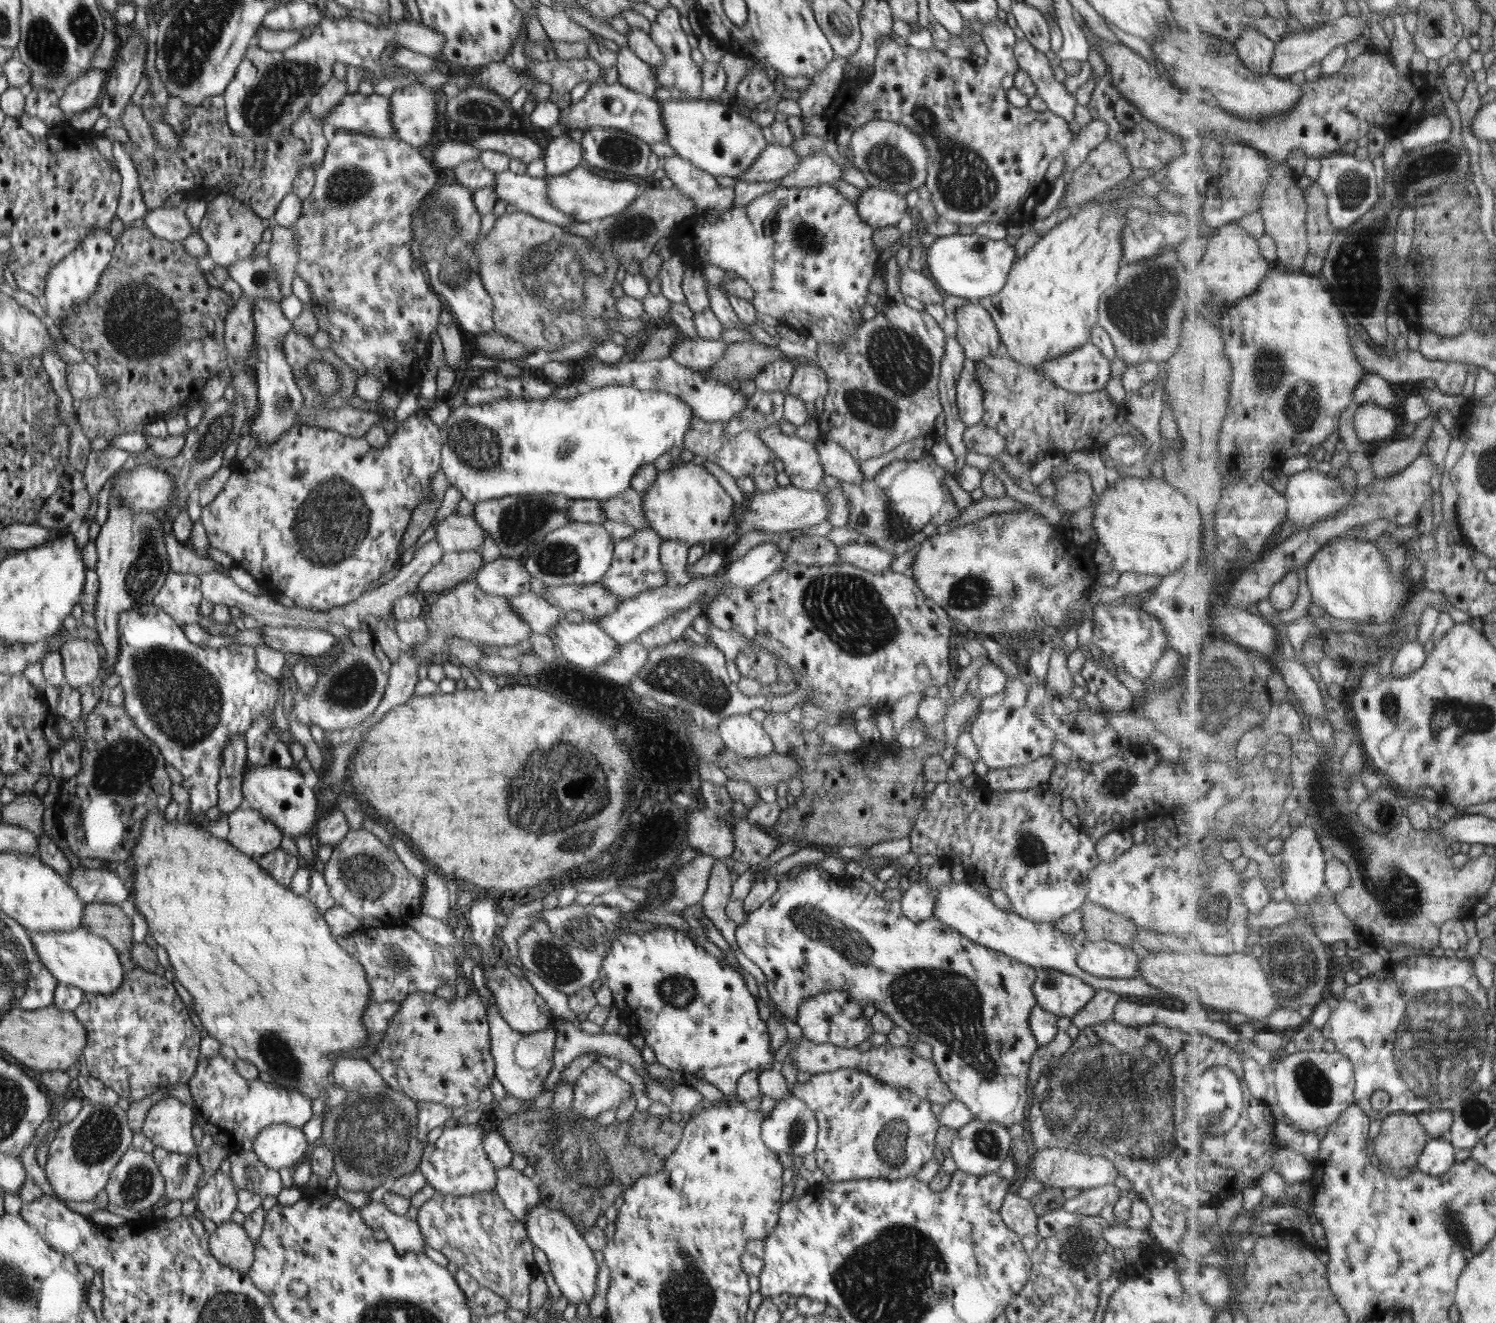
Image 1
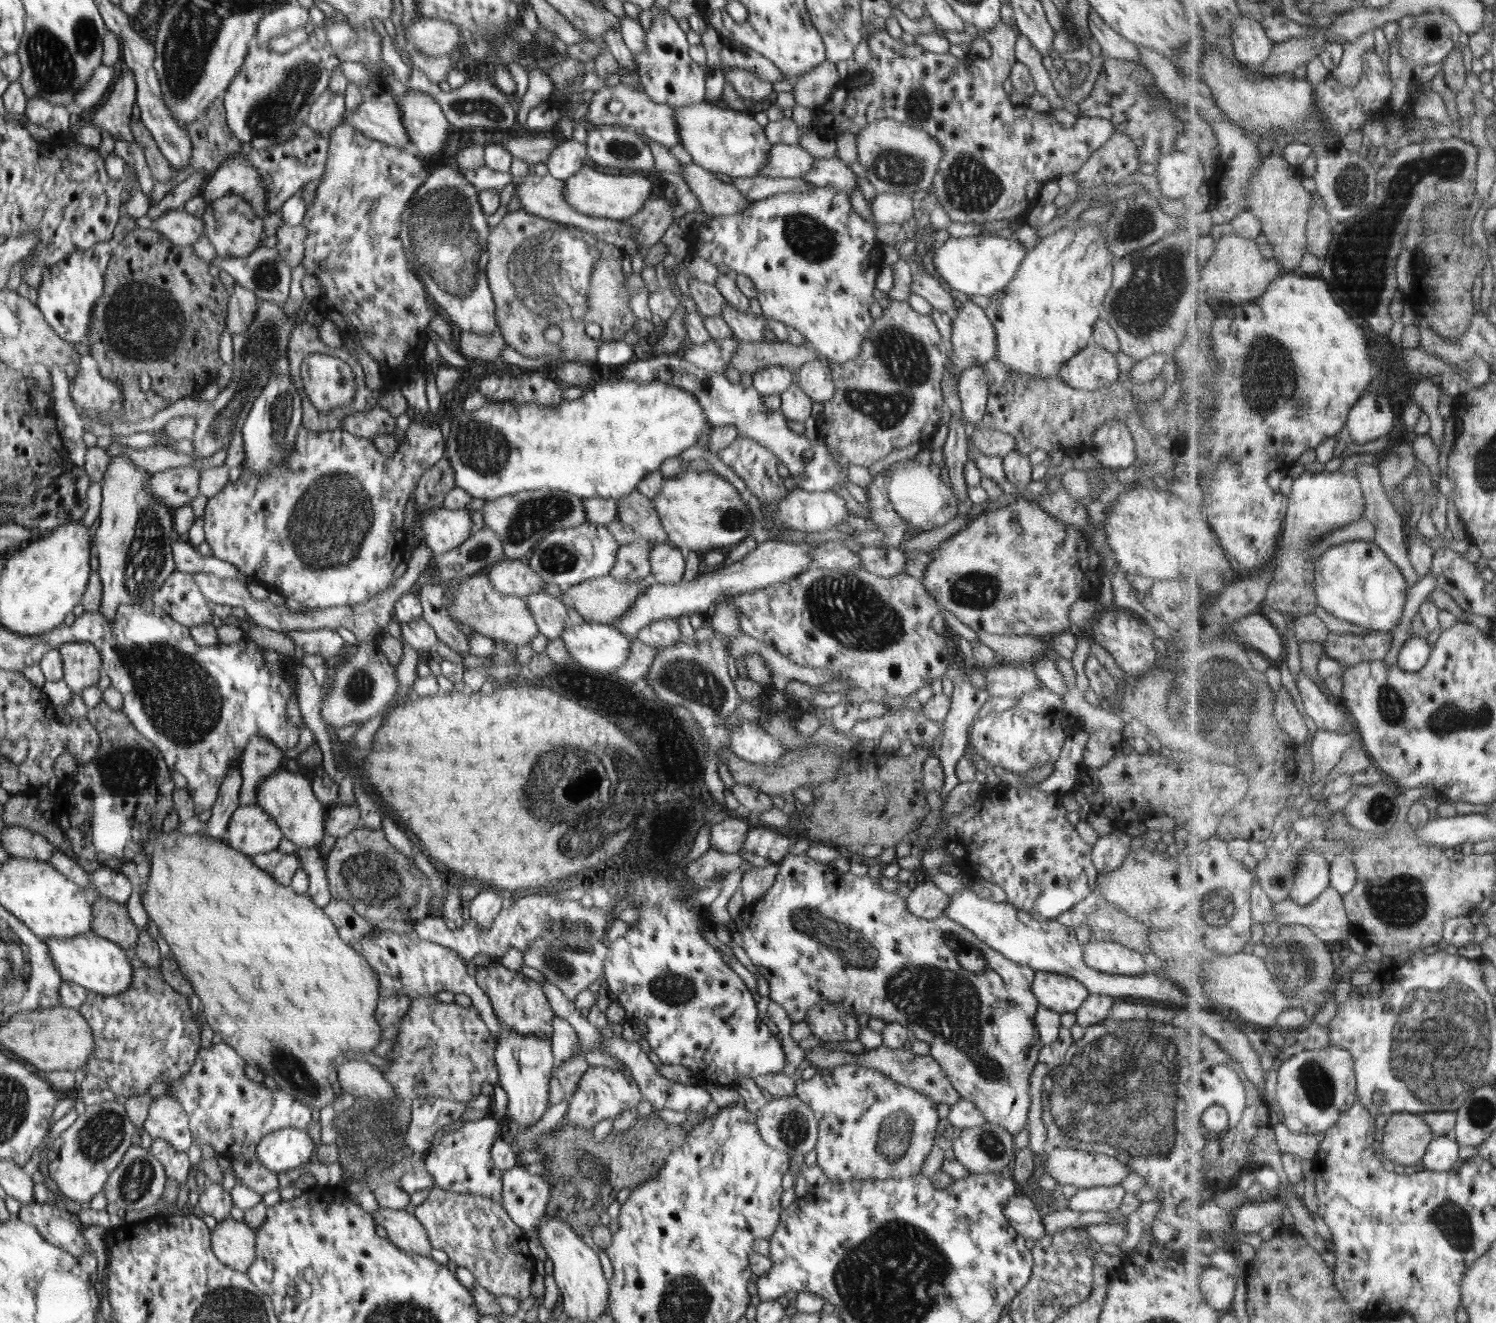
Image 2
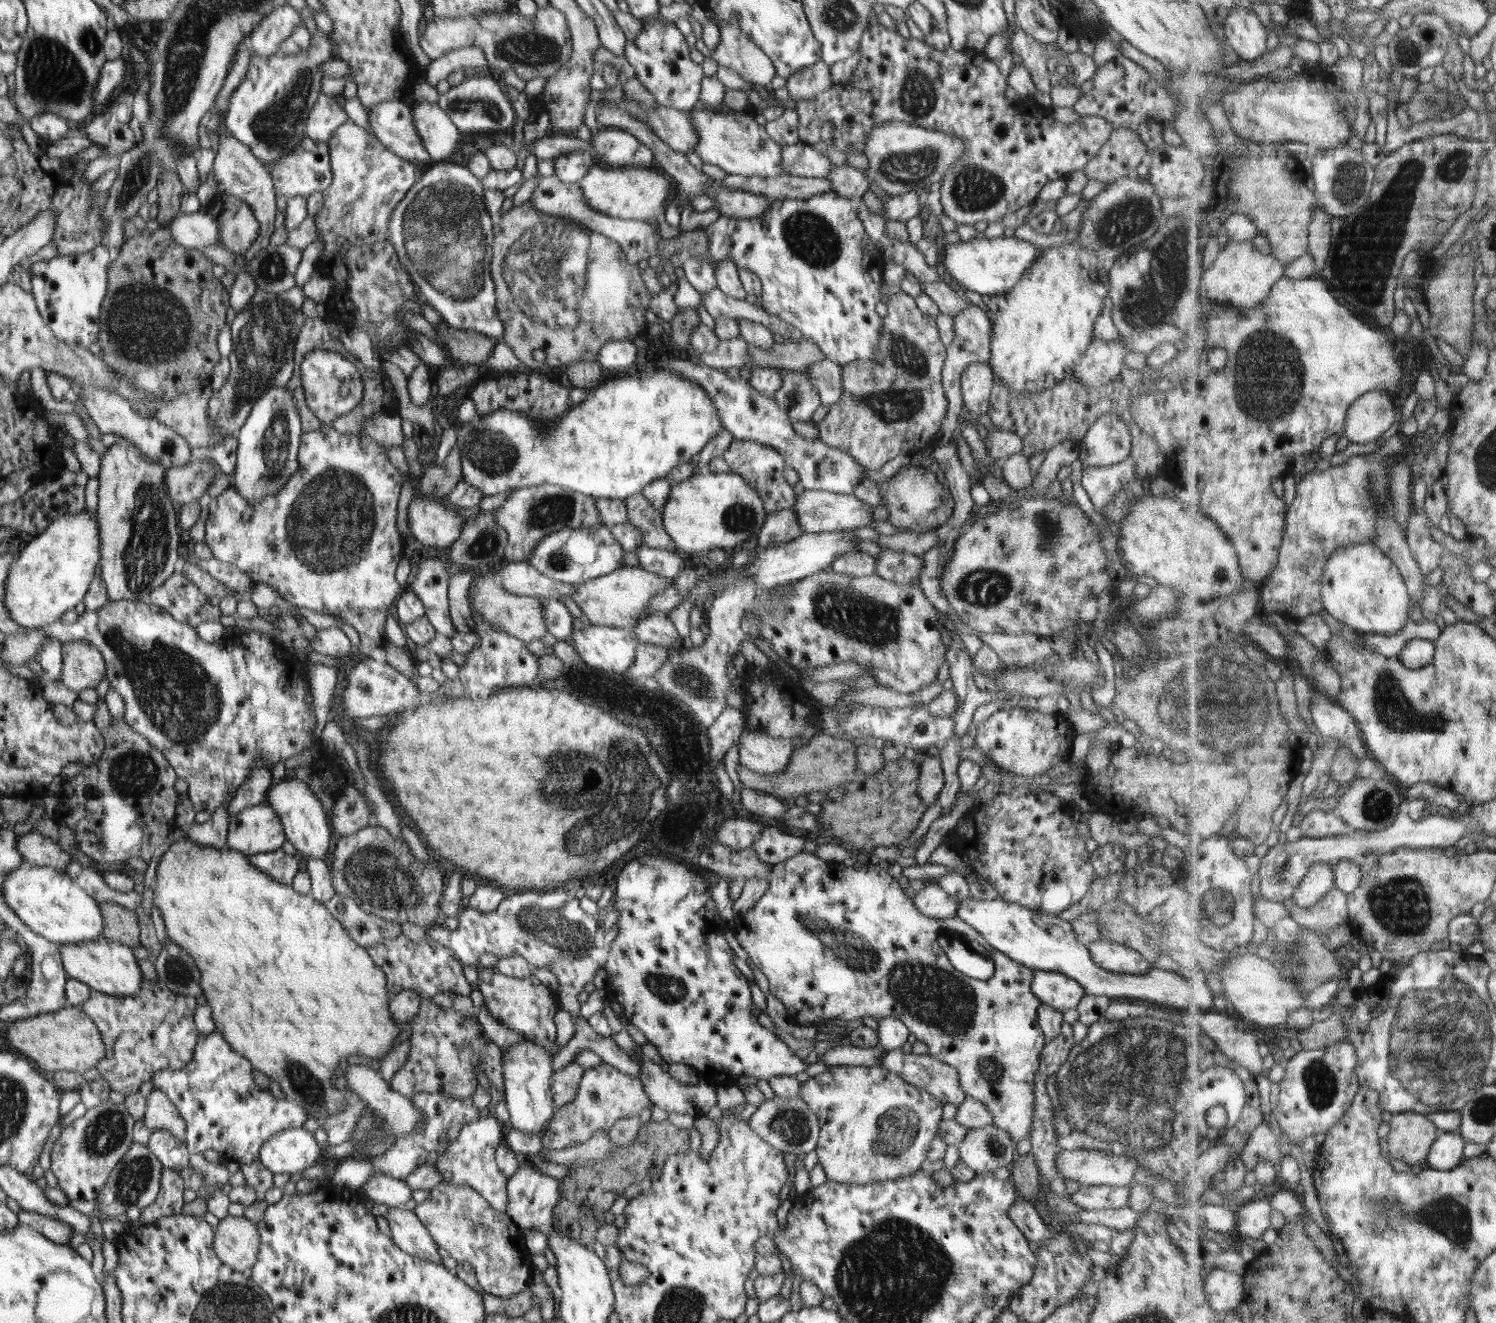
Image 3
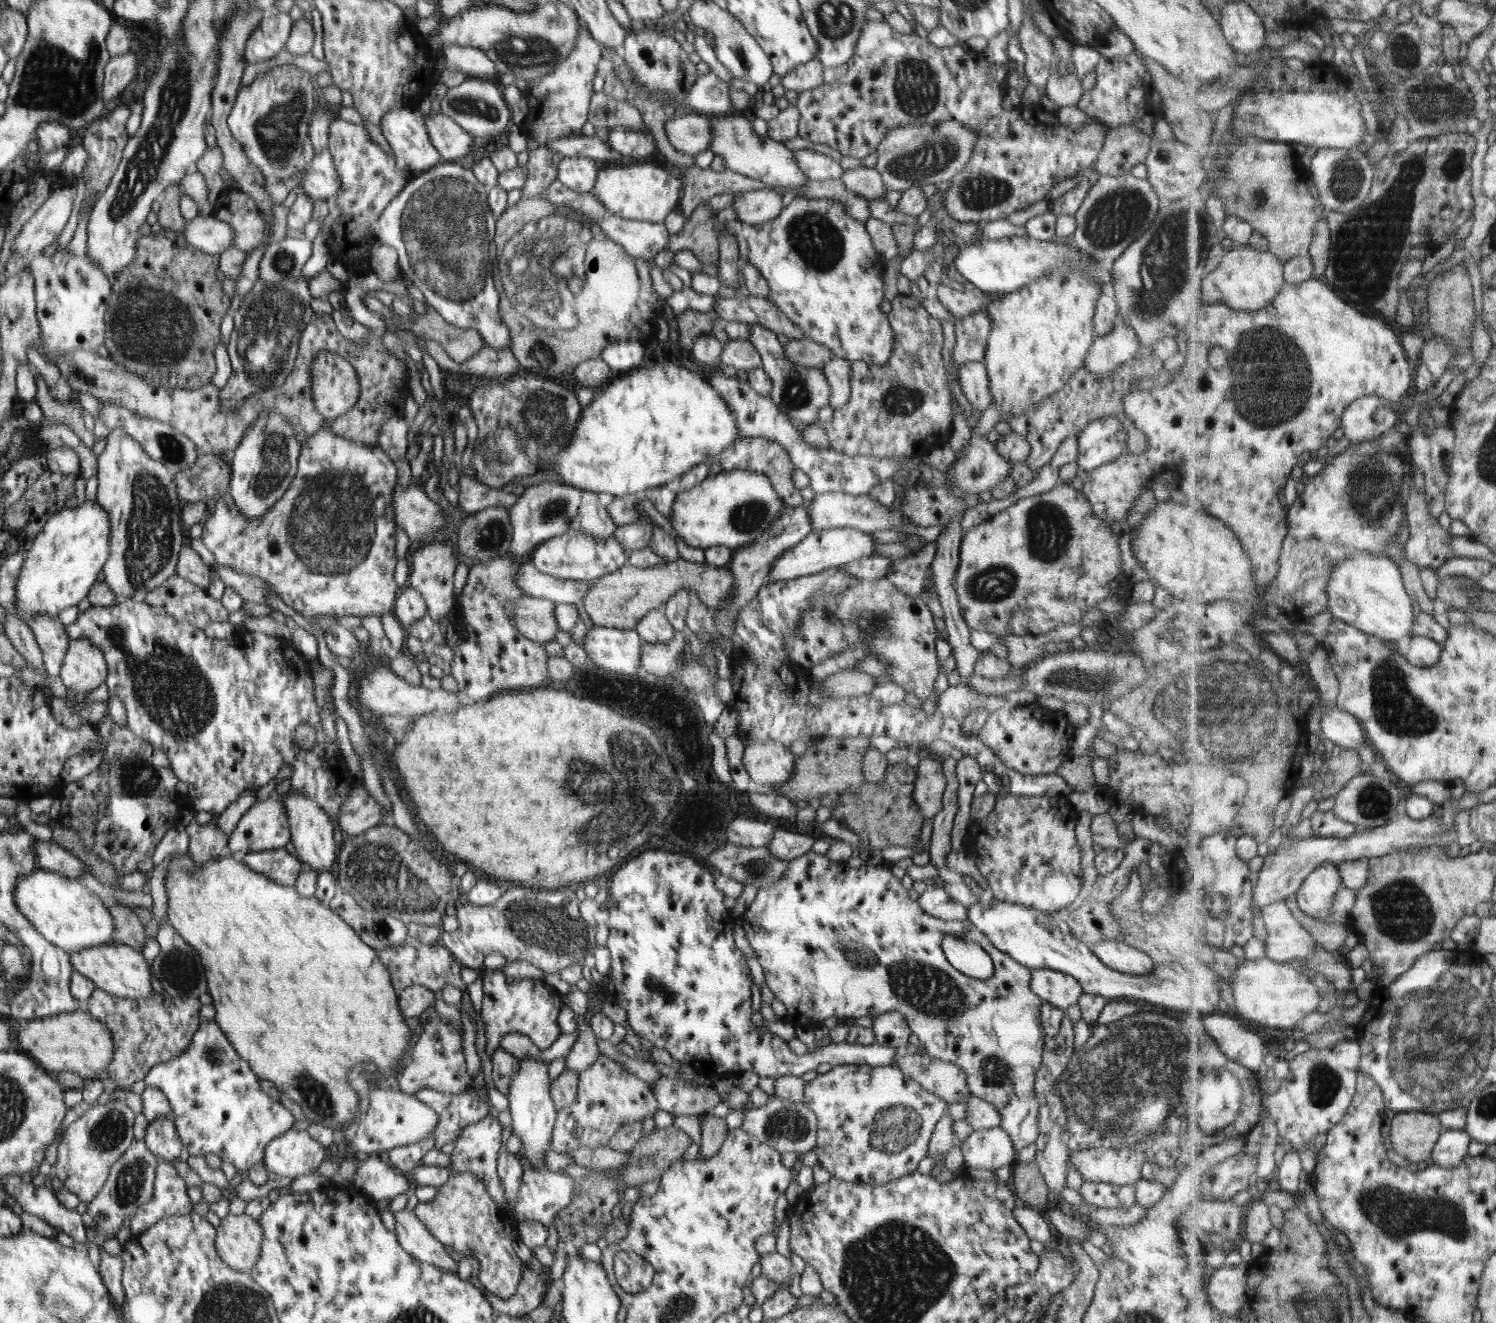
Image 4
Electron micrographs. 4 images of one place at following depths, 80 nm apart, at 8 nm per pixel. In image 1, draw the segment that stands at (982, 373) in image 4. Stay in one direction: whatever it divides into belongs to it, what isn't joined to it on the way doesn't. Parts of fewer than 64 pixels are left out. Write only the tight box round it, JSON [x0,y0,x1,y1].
[956,365,984,427]

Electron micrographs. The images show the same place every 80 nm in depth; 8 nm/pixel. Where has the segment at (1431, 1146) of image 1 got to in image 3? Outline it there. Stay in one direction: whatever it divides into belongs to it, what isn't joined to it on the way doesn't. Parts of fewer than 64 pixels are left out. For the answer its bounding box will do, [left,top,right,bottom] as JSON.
[1428,1132,1468,1170]

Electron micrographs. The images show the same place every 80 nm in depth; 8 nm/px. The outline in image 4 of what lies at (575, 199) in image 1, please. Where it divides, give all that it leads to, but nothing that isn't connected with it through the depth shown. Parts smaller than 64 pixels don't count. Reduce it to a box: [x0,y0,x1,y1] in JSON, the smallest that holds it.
[594,163,682,223]

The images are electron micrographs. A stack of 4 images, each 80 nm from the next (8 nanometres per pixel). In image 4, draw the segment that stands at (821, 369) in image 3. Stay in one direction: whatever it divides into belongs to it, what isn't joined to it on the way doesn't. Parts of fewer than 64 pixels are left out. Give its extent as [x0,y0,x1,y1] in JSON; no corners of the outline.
[821,358,851,409]

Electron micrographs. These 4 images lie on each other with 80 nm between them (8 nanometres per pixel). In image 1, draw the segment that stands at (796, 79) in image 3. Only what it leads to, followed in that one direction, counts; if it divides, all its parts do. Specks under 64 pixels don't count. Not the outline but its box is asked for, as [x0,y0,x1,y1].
[797,57,846,116]

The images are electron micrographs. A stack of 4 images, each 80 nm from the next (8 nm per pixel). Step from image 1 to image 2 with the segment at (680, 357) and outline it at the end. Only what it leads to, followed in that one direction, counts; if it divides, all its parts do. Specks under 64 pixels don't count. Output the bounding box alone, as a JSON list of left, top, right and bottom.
[680,336,740,373]

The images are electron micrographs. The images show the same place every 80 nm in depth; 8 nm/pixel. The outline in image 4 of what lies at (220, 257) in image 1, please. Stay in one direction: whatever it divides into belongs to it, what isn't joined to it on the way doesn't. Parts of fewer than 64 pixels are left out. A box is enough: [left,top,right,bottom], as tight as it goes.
[211,190,266,253]

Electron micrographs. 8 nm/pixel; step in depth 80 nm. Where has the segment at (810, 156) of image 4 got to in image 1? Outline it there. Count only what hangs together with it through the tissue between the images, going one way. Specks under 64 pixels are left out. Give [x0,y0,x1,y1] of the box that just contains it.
[734,145,800,182]

